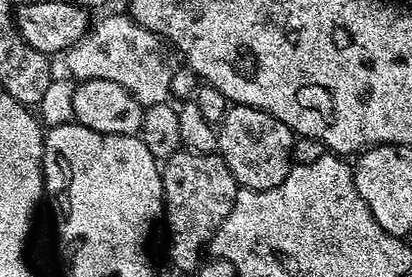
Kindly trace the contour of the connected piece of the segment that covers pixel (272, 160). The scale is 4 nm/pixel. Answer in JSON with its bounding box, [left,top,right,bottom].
[218,104,294,192]

